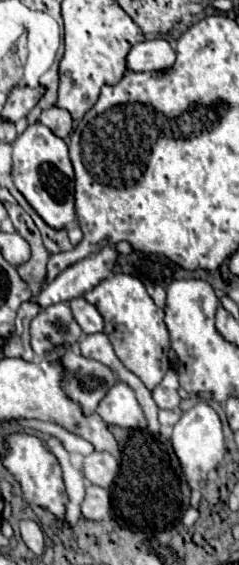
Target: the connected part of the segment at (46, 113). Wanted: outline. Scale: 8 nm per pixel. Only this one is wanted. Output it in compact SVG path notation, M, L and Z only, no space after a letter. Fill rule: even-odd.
M57 106L43 110L41 116L39 116L39 122L43 126L47 126L59 138L67 138L71 134L71 130L73 130L71 114L67 110L63 110L63 108L57 108Z

